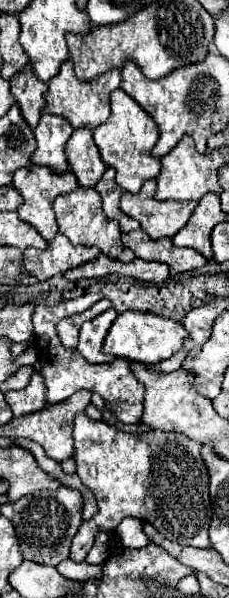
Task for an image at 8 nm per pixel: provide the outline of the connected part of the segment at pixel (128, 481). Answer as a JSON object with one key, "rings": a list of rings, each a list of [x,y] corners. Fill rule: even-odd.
{"rings":[[[78,414],[74,420],[74,460],[76,474],[82,484],[90,488],[98,502],[98,514],[82,522],[74,536],[70,558],[84,562],[100,530],[114,530],[122,518],[136,516],[152,522],[158,532],[178,544],[210,548],[210,498],[208,498],[208,472],[200,458],[200,444],[186,436],[168,432],[126,434],[102,420],[90,420]]]}

